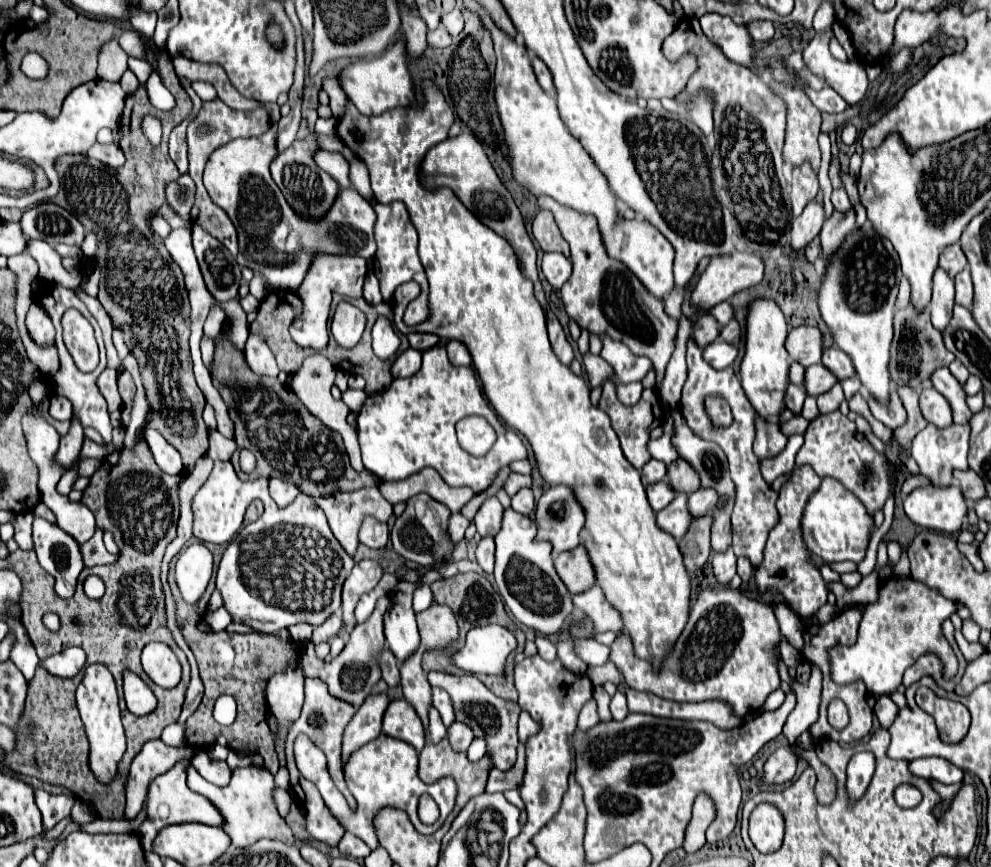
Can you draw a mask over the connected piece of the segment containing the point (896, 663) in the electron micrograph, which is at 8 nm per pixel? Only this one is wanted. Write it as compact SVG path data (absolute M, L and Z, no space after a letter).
M911 576L881 580L877 602L863 606L857 642L853 646L833 646L827 650L831 680L835 684L861 680L873 696L893 694L903 680L903 672L923 654L935 654L943 664L943 678L951 680L957 674L957 658L941 632L941 624L955 610L957 604L953 600L947 600L939 590L927 588Z

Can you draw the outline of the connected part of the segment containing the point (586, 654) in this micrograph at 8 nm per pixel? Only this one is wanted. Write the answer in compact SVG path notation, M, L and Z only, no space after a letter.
M573 638L573 652L587 666L599 666L599 664L605 664L609 660L609 648L595 642L595 640L577 640L577 638Z

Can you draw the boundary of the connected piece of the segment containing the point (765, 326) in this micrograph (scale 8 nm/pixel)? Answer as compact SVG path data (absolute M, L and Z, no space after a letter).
M755 298L747 308L747 326L745 326L745 356L739 366L741 386L759 416L777 416L785 404L785 388L787 388L787 372L789 360L785 352L785 336L787 336L787 320L779 306L767 298Z

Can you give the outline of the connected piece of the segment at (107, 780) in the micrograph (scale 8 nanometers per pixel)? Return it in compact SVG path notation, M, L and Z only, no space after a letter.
M93 664L85 668L83 680L77 688L77 706L81 716L85 716L85 730L89 738L89 768L93 776L107 786L115 780L117 766L125 754L125 734L119 716L119 696L115 680L105 666Z

